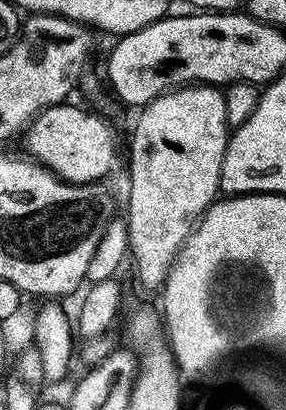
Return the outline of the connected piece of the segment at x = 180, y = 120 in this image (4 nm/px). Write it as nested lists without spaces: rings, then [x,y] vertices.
[[[189,84],[173,88],[146,104],[138,115],[140,117],[129,143],[129,207],[125,220],[128,252],[130,258],[133,257],[135,277],[141,288],[153,291],[164,286],[181,245],[218,196],[223,155],[231,129],[226,117],[225,94],[214,84]]]

